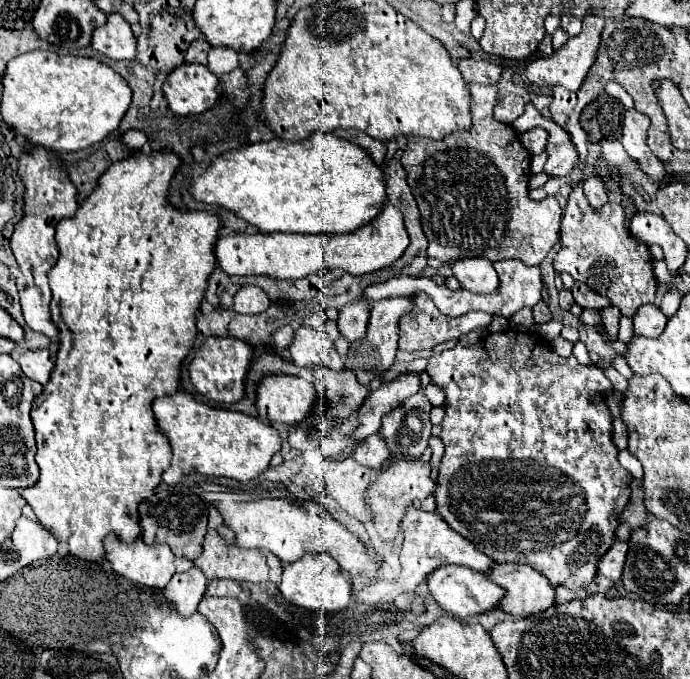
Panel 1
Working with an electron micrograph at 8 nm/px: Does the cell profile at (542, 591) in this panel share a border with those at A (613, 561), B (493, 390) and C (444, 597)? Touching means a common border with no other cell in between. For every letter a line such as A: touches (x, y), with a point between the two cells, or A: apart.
A: apart
B: touches (531, 568)
C: touches (498, 585)

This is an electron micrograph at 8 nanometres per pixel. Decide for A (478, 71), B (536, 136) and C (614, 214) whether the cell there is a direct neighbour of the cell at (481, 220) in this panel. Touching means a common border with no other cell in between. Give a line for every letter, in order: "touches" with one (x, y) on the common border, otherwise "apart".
A: touches (481, 83)
B: touches (523, 145)
C: touches (560, 227)

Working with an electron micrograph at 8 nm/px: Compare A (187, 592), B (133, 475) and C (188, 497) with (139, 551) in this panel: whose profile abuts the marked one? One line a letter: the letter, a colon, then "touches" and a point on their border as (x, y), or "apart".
A: touches (169, 580)
B: touches (118, 537)
C: touches (159, 543)

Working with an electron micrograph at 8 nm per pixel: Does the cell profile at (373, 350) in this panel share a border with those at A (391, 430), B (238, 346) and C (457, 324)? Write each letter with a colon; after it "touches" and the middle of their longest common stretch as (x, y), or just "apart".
A: apart
B: apart
C: touches (400, 318)

